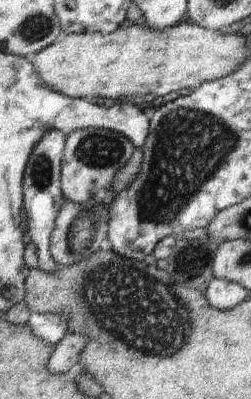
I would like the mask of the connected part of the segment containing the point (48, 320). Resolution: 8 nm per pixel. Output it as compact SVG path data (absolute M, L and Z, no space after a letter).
M31 312L27 325L45 342L55 346L66 334L69 315L66 312L39 314Z

